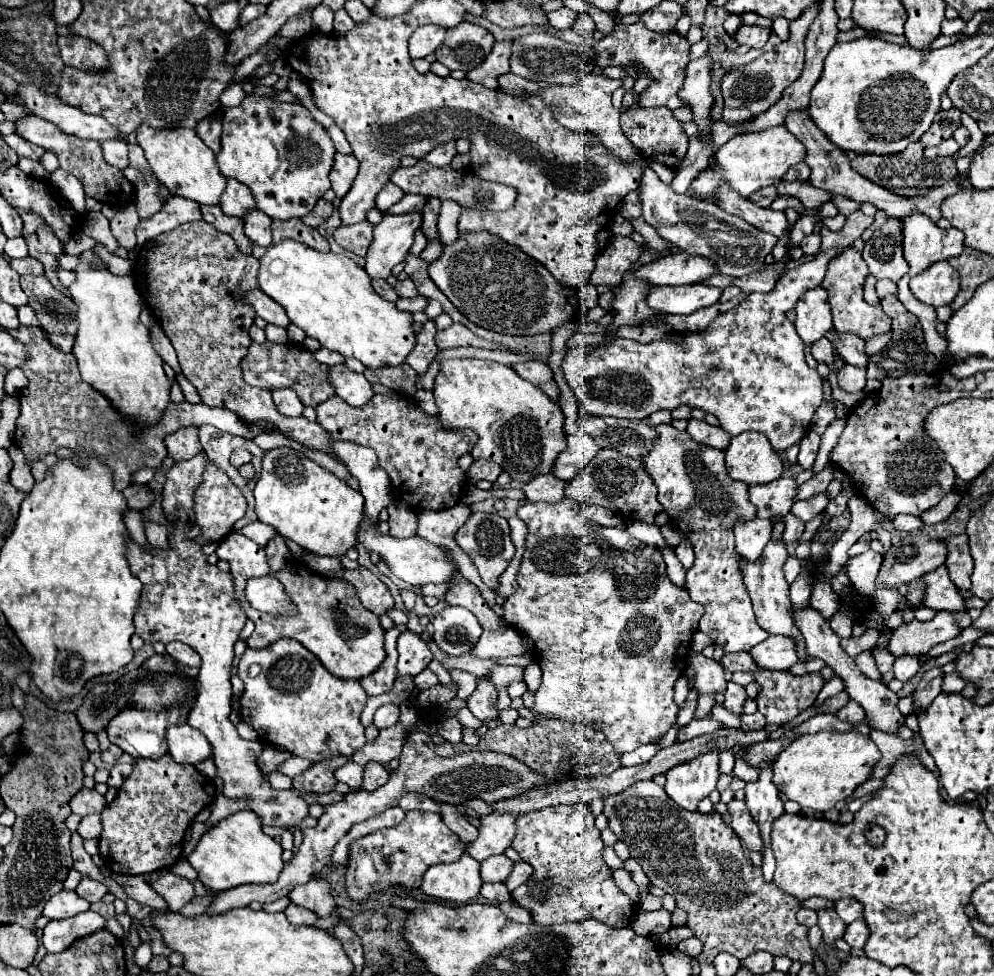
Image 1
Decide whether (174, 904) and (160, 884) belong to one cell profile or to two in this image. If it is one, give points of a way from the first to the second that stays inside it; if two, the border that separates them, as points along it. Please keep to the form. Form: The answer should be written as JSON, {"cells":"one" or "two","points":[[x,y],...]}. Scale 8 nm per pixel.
{"cells":"one","points":[[168,893]]}

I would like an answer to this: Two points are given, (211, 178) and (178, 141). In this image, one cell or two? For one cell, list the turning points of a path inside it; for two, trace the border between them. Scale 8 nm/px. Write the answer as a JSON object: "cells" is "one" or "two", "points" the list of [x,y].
{"cells":"one","points":[[189,164]]}

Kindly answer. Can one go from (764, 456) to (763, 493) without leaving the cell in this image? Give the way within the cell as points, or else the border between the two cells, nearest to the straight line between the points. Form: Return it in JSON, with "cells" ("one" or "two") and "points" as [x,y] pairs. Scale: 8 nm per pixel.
{"cells":"two","points":[[749,487],[758,484],[769,484],[772,483],[774,480],[783,477]]}

